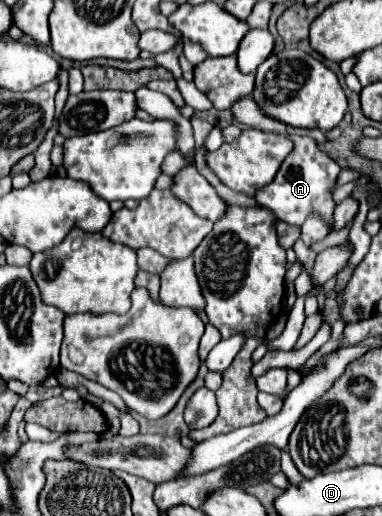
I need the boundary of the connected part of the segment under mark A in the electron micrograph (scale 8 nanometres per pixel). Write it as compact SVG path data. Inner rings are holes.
M292 137L292 141L296 143L296 151L288 155L280 171L276 173L274 181L268 183L264 191L258 191L254 199L258 201L258 205L270 209L276 215L276 219L288 225L300 227L308 215L316 213L322 217L322 221L332 231L334 229L334 209L336 209L334 189L336 189L336 181L340 175L340 165L328 155L324 155L324 151L320 151L312 139Z

